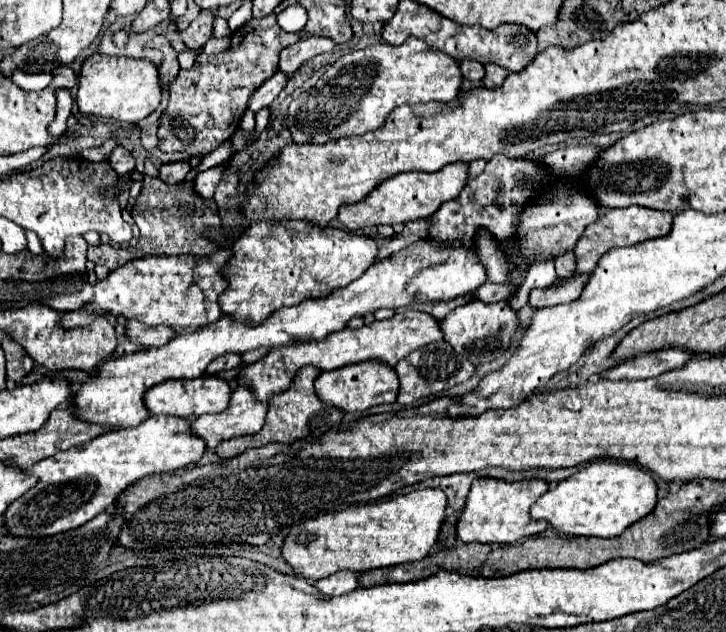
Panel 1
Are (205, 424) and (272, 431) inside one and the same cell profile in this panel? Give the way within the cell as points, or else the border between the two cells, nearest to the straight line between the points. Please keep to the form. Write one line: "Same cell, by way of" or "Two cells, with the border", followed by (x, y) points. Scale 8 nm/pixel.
Two cells, with the border (215, 449), (222, 441), (258, 433), (266, 422), (269, 400)

